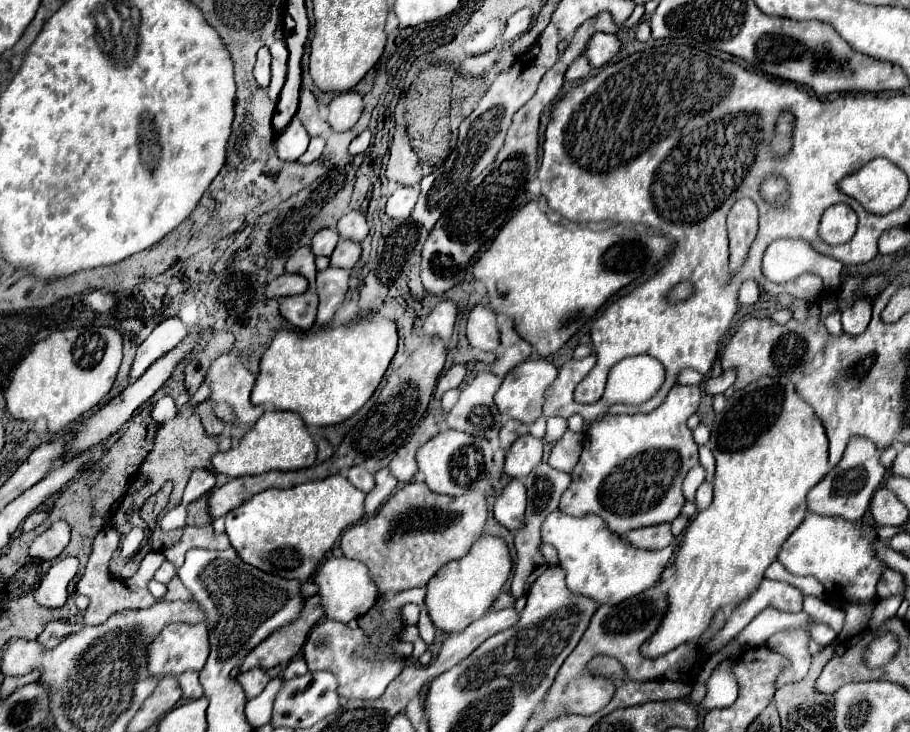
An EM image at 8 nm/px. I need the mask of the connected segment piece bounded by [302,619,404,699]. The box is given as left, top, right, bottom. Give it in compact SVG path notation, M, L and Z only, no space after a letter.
M324 619L310 631L310 635L302 647L302 655L304 655L310 671L324 669L338 677L338 683L340 683L338 693L342 697L346 697L346 699L376 699L386 691L388 683L392 679L396 679L396 675L400 675L400 671L404 669L404 661L390 659L384 663L368 663L362 659L352 659L352 651L362 641L364 641L364 635L362 635L360 627L350 629L344 623Z

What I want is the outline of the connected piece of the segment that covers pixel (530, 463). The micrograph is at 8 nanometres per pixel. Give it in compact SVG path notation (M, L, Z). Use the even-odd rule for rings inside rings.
M522 435L512 443L512 447L506 451L506 465L504 471L510 477L524 479L530 475L530 471L542 461L544 445L542 439L536 439L532 435Z

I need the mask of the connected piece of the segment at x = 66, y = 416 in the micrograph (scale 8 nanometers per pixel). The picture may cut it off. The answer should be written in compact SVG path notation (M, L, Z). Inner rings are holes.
M82 327L66 329L38 341L32 351L20 361L6 389L6 409L22 421L44 417L48 429L58 433L96 407L112 389L122 361L122 337L112 327Z

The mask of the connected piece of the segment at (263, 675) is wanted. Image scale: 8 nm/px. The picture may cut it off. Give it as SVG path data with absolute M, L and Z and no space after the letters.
M254 667L250 671L238 673L236 681L242 685L242 689L246 693L246 699L252 699L252 697L256 697L256 695L260 695L264 691L264 687L270 681L270 677L268 677L268 673L264 669Z

